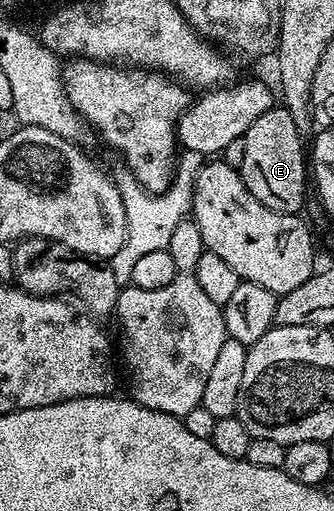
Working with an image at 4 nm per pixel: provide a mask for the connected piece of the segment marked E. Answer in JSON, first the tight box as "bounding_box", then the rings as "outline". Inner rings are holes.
{"bounding_box":[239,106,309,213],"outline":[[[272,106],[265,114],[261,114],[261,118],[257,118],[257,122],[253,122],[253,126],[249,126],[243,136],[245,158],[241,158],[239,176],[245,182],[249,194],[253,194],[257,202],[269,206],[269,210],[302,213],[303,203],[307,200],[307,188],[309,192],[309,156],[305,151],[305,144],[303,148],[303,140],[304,133],[297,130],[297,125],[293,123],[293,114],[289,114],[289,110],[282,106]]]}

